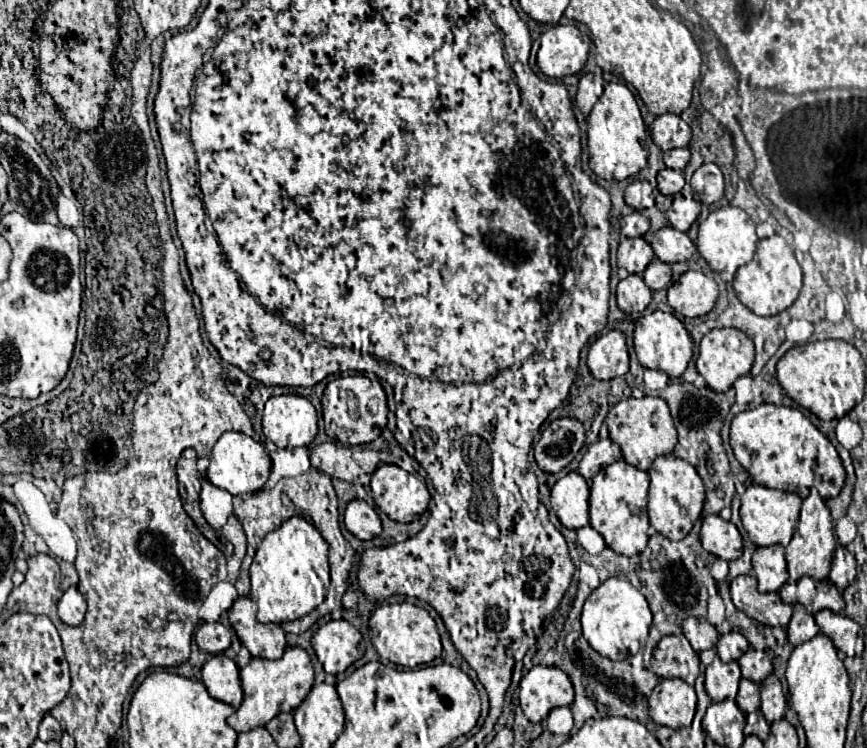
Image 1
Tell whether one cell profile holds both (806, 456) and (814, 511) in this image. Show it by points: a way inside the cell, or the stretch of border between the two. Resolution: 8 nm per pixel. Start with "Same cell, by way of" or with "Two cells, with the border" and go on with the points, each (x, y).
Two cells, with the border (803, 500), (807, 498), (807, 496), (810, 494), (810, 491), (813, 488), (816, 488), (819, 491), (821, 498), (826, 499)

